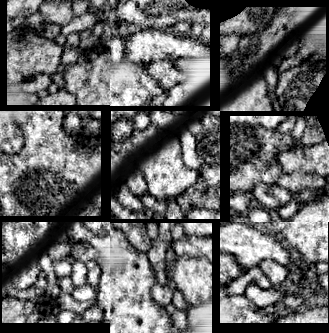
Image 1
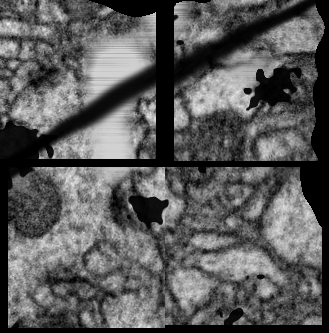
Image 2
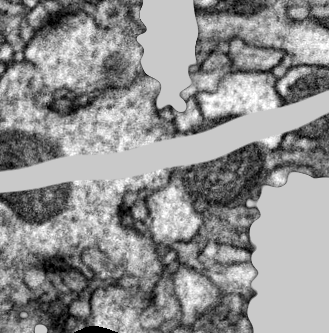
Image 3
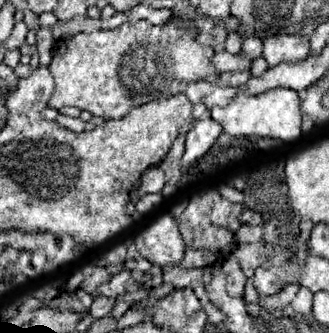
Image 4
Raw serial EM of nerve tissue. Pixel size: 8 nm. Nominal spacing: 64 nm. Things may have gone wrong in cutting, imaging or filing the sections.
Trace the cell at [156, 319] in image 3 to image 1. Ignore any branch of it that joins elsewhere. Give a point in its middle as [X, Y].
[163, 295]

